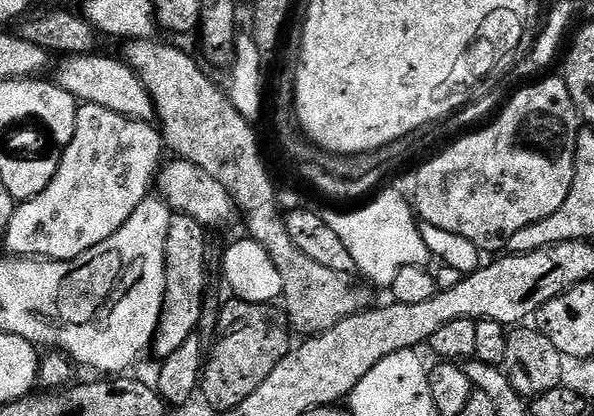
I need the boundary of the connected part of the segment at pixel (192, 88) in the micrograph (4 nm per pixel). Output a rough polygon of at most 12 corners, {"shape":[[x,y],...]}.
{"shape":[[124,42],[164,148],[245,212],[283,279],[290,326],[366,308],[287,235],[257,133],[173,45]]}

